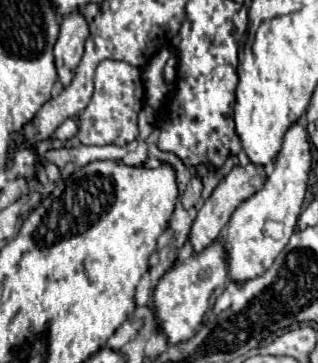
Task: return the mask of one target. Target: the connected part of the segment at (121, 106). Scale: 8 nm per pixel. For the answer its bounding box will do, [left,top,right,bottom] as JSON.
[79,59,145,145]

